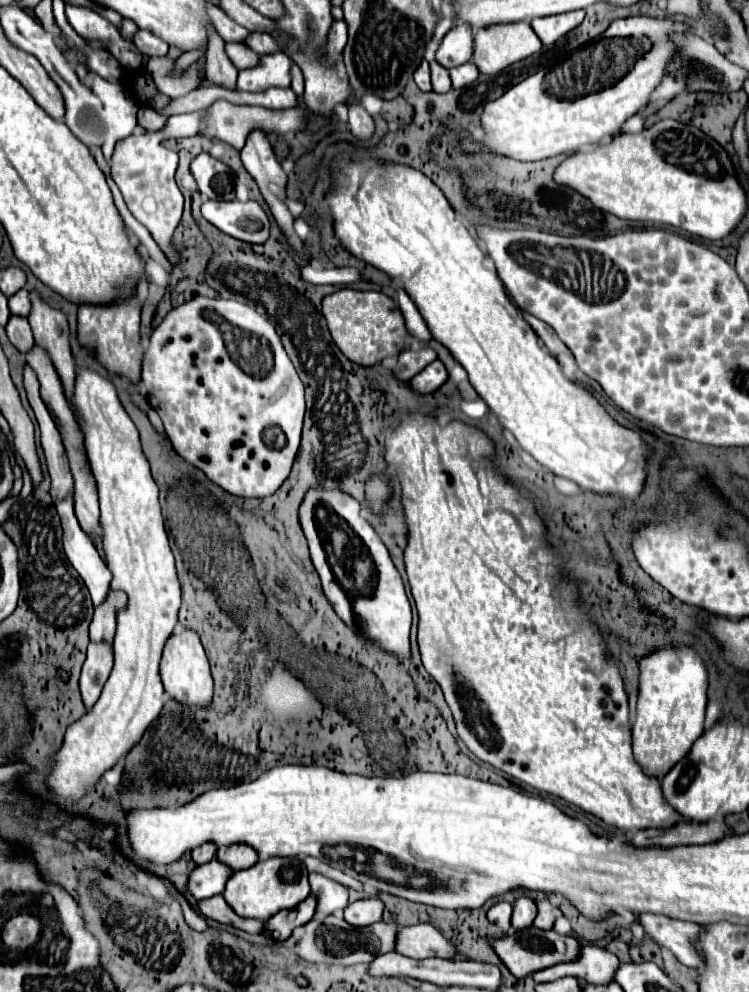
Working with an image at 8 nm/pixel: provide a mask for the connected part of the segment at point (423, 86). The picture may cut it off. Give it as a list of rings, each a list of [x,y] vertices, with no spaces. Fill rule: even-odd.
[[[423,59],[419,69],[415,71],[415,83],[421,91],[431,91],[431,81],[429,81],[429,63]]]

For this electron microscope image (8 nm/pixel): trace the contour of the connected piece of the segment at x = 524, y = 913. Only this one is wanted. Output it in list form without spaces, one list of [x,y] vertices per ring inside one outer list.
[[[521,895],[521,897],[517,897],[515,903],[513,903],[513,921],[511,921],[511,925],[513,925],[515,929],[525,929],[525,927],[529,927],[529,925],[533,923],[535,915],[537,915],[535,901],[533,901],[531,897]]]

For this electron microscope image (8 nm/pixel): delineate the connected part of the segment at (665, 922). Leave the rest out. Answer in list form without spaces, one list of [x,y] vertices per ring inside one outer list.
[[[653,913],[637,915],[637,923],[643,927],[645,937],[659,943],[661,947],[671,949],[683,965],[697,967],[701,963],[699,953],[691,945],[691,941],[695,939],[695,935],[701,929],[697,923],[669,919],[669,917],[653,915]]]

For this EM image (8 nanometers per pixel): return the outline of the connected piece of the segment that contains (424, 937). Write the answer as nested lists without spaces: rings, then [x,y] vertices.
[[[433,925],[401,927],[395,939],[395,951],[411,959],[449,959],[455,955],[455,947]]]

